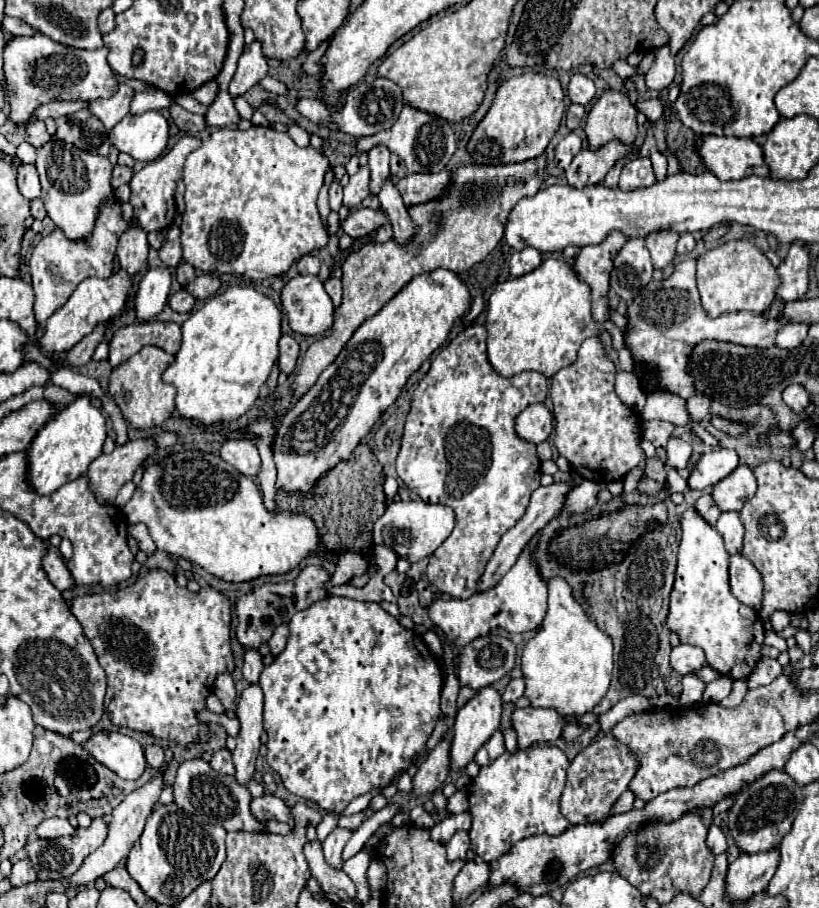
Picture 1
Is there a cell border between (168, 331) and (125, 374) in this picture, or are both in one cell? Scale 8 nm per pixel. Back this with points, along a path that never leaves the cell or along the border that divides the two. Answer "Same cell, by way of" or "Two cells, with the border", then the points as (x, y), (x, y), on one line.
Two cells, with the border (113, 369), (118, 368), (123, 362), (126, 362), (131, 356), (139, 352), (141, 348), (148, 345), (162, 348), (165, 352), (173, 355)

